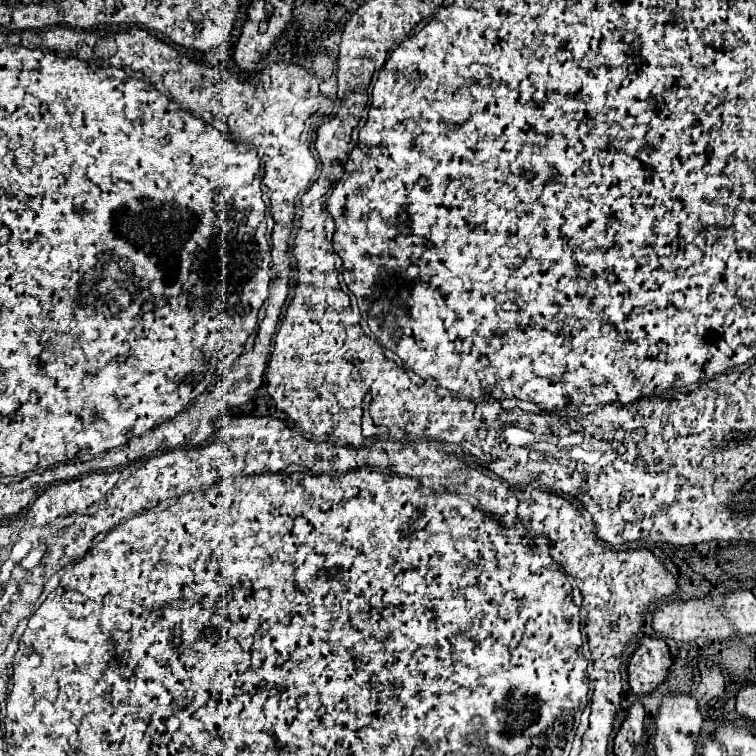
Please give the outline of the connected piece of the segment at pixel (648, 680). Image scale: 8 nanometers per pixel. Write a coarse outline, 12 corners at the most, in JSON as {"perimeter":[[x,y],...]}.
{"perimeter":[[639,638],[627,666],[631,690],[649,694],[667,678],[669,648]]}

